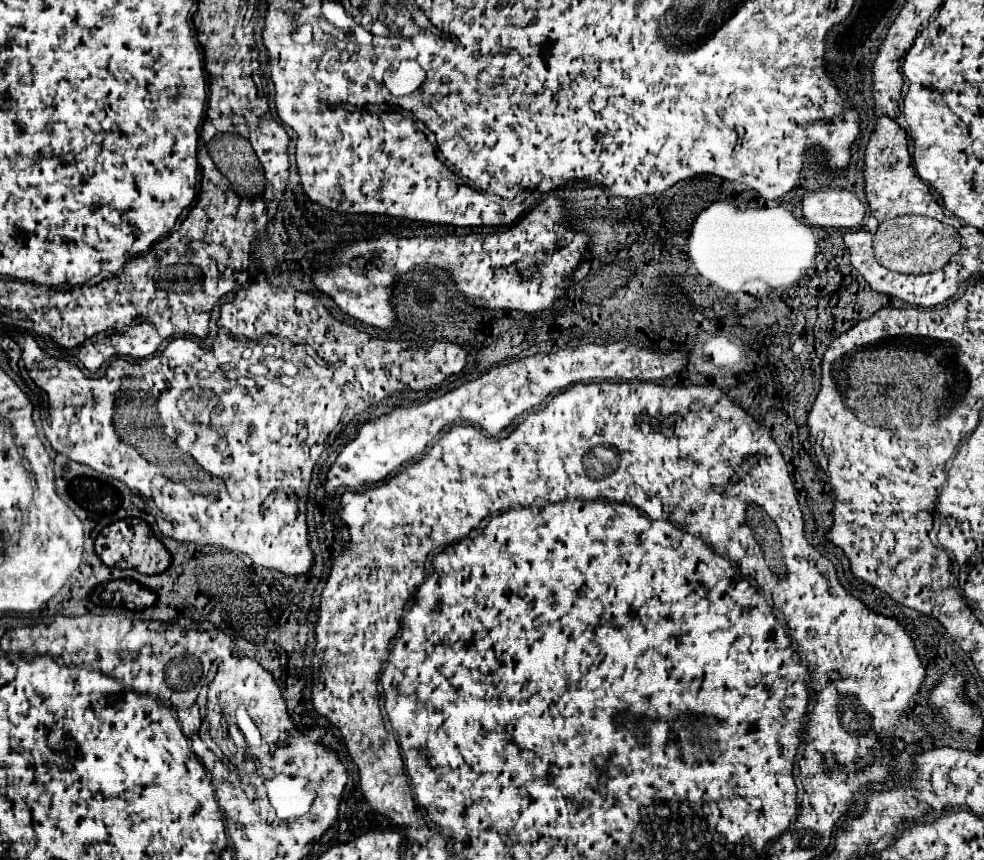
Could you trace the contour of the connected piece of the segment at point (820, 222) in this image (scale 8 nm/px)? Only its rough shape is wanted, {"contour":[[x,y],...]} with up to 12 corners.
{"contour":[[845,188],[803,194],[803,216],[823,228],[857,228],[861,200]]}

